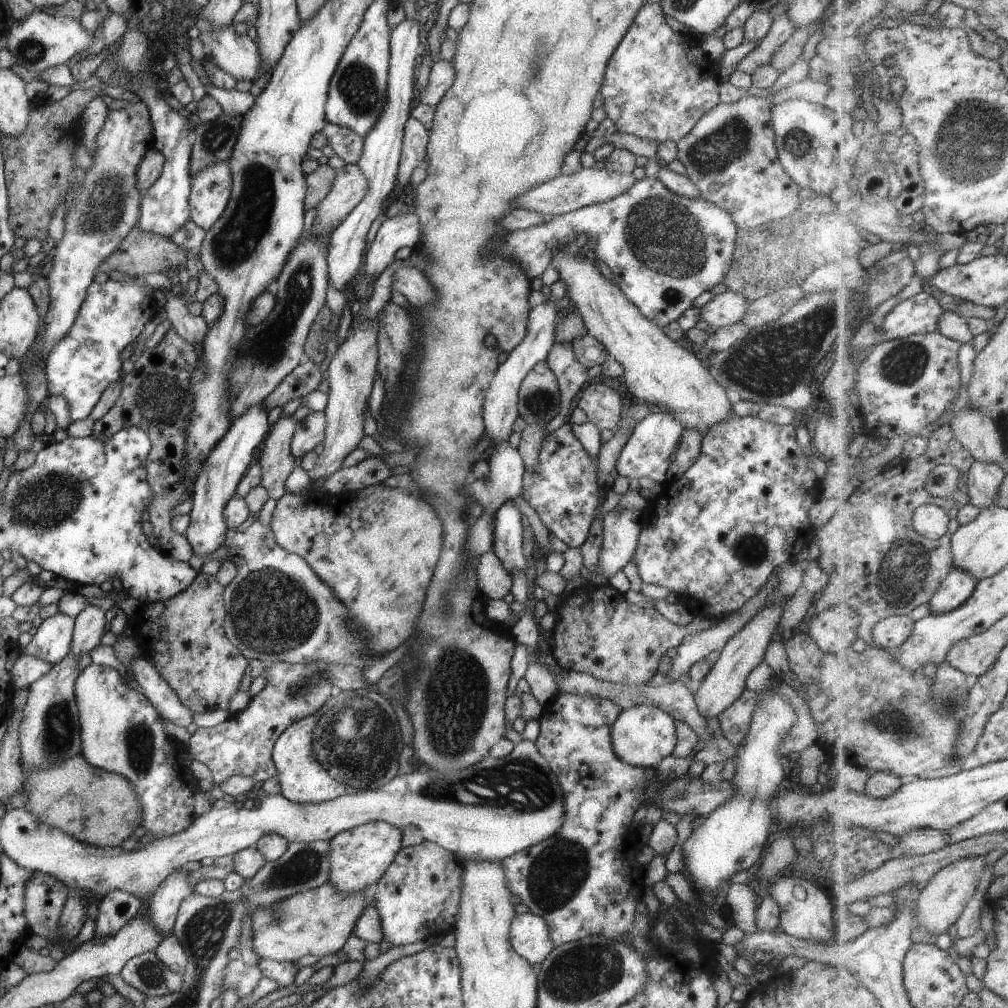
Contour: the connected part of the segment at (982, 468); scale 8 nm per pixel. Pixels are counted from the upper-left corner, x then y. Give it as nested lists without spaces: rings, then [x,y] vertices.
[[[975,461],[968,474],[971,504],[981,510],[995,506],[1005,477],[1005,472],[998,464]]]

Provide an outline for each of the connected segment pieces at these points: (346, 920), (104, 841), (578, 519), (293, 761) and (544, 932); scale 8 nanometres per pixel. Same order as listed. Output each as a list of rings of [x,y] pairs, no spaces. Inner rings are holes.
[[[329,881],[314,889],[291,895],[266,909],[255,909],[251,915],[247,915],[253,927],[253,950],[260,960],[270,958],[291,962],[306,954],[321,958],[337,952],[354,929],[359,915],[367,905],[372,904],[371,898],[371,890],[342,893]]]
[[[81,754],[66,758],[63,762],[48,769],[30,769],[25,773],[19,794],[27,798],[25,807],[22,808],[34,814],[39,822],[58,828],[65,834],[96,847],[119,847],[119,844],[131,836],[133,830],[140,825],[142,806],[131,783],[118,774],[90,765]]]
[[[565,422],[544,436],[536,456],[536,465],[532,469],[524,469],[521,497],[535,510],[541,524],[552,532],[552,536],[561,540],[567,547],[579,547],[583,543],[589,524],[593,520],[593,511],[598,504],[596,464],[597,461],[591,460],[583,445],[573,436],[571,424]]]
[[[365,688],[340,691],[312,715],[292,722],[275,739],[271,758],[277,772],[279,794],[292,803],[317,804],[383,786],[397,774],[399,750],[399,720],[391,704],[375,688]]]
[[[529,911],[513,917],[508,935],[513,950],[531,964],[541,964],[554,947],[545,921]]]

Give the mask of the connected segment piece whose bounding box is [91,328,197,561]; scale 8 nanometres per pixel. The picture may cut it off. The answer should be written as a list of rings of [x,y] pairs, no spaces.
[[[168,329],[156,346],[145,349],[139,356],[133,357],[133,368],[122,379],[122,390],[115,399],[114,405],[92,424],[91,437],[101,442],[120,428],[134,427],[145,431],[150,440],[144,468],[147,484],[152,490],[152,499],[147,505],[151,534],[158,540],[155,547],[161,554],[176,561],[187,561],[191,558],[191,545],[184,533],[173,532],[169,524],[169,510],[181,503],[189,494],[191,487],[182,484],[184,426],[192,403],[192,394],[188,390],[190,372],[197,360],[193,345],[182,339],[175,330]]]

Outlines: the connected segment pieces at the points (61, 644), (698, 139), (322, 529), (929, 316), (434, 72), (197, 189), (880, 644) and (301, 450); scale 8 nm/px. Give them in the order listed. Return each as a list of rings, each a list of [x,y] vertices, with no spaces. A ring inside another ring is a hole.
[[[57,611],[45,620],[36,622],[36,632],[21,653],[43,659],[53,666],[69,650],[74,618]]]
[[[741,97],[731,103],[717,103],[708,110],[677,142],[676,158],[683,165],[684,176],[695,184],[700,198],[726,210],[739,229],[752,229],[763,223],[789,216],[799,208],[799,187],[785,174],[775,146],[769,97]]]
[[[381,483],[363,487],[358,491],[339,493],[336,495],[323,494],[323,492],[319,492],[319,490],[317,490],[317,492],[315,492],[315,490],[306,490],[301,494],[286,492],[281,498],[276,500],[269,528],[273,533],[275,542],[283,548],[283,550],[303,558],[311,567],[312,572],[317,575],[317,578],[331,589],[335,598],[338,598],[343,606],[346,606],[354,623],[363,626],[363,630],[367,630],[364,634],[364,639],[368,644],[368,653],[370,655],[377,655],[378,657],[383,656],[383,654],[386,655],[388,652],[393,651],[395,646],[399,646],[401,642],[413,632],[413,626],[415,626],[415,622],[417,622],[417,618],[419,618],[421,604],[423,604],[423,598],[425,598],[425,590],[427,590],[427,584],[429,584],[429,578],[431,578],[431,568],[435,568],[440,546],[442,545],[441,522],[439,522],[438,514],[434,511],[434,508],[427,506],[423,500],[419,500],[419,498],[415,498],[415,496],[411,496],[411,494],[403,494],[403,492],[395,490],[395,487],[386,487]],[[355,518],[357,518],[357,520],[363,520],[363,522],[368,522],[369,526],[359,528],[359,530],[351,530],[351,528],[349,528],[349,522],[355,520]]]
[[[927,288],[899,302],[884,316],[880,327],[882,342],[935,332],[938,330],[939,317],[944,312],[935,291]]]
[[[440,60],[432,64],[428,83],[425,90],[415,92],[415,103],[426,105],[427,108],[434,108],[445,91],[453,84],[455,71],[453,63],[449,60]]]
[[[221,161],[203,170],[196,172],[190,180],[190,193],[188,194],[189,218],[200,228],[206,231],[223,212],[230,195],[231,173],[228,162]]]
[[[894,615],[879,622],[874,628],[877,648],[890,651],[910,640],[916,623],[907,615]]]
[[[310,411],[297,423],[290,440],[290,453],[301,458],[324,439],[326,420],[323,411]]]

